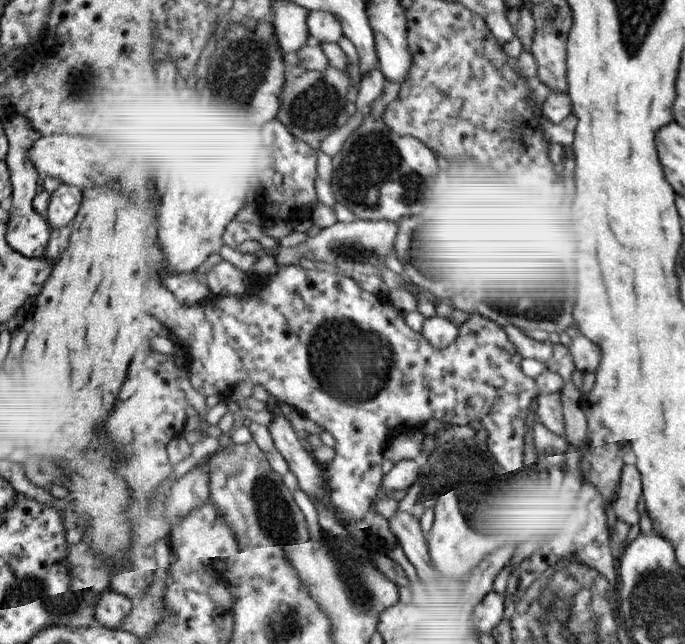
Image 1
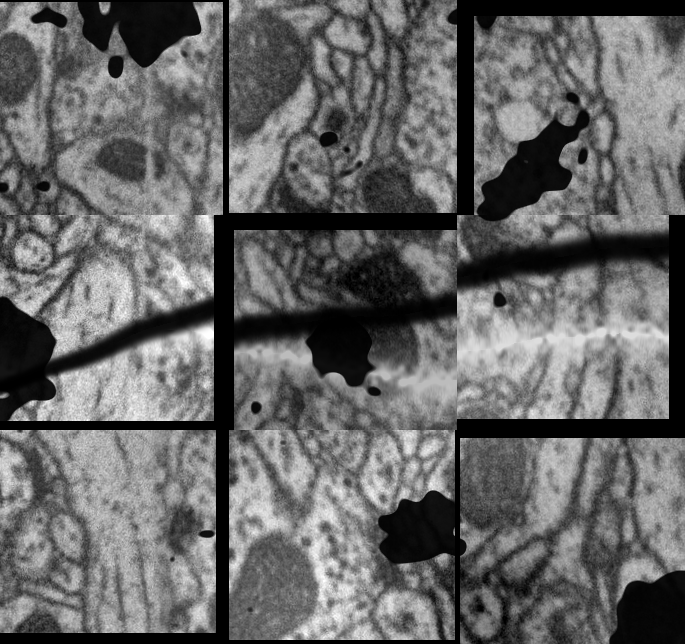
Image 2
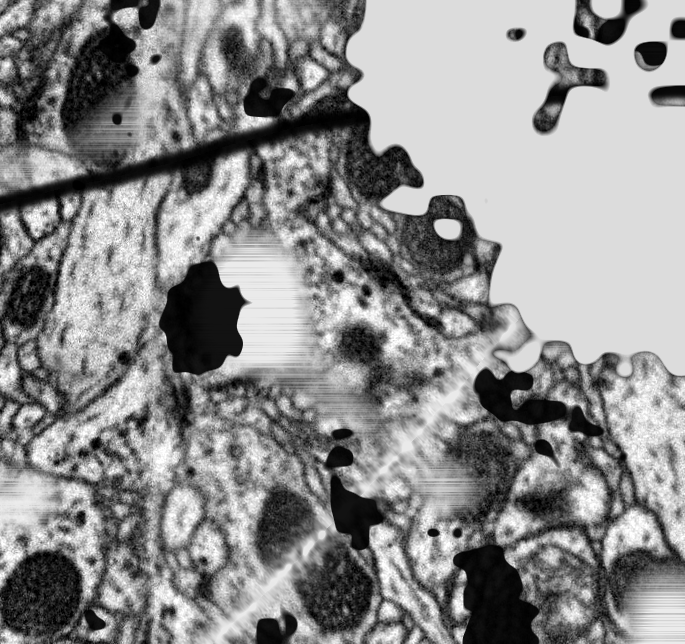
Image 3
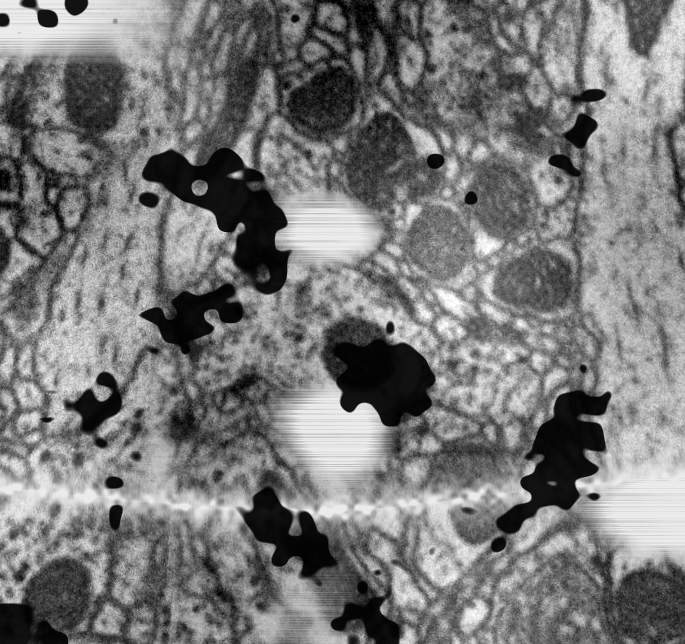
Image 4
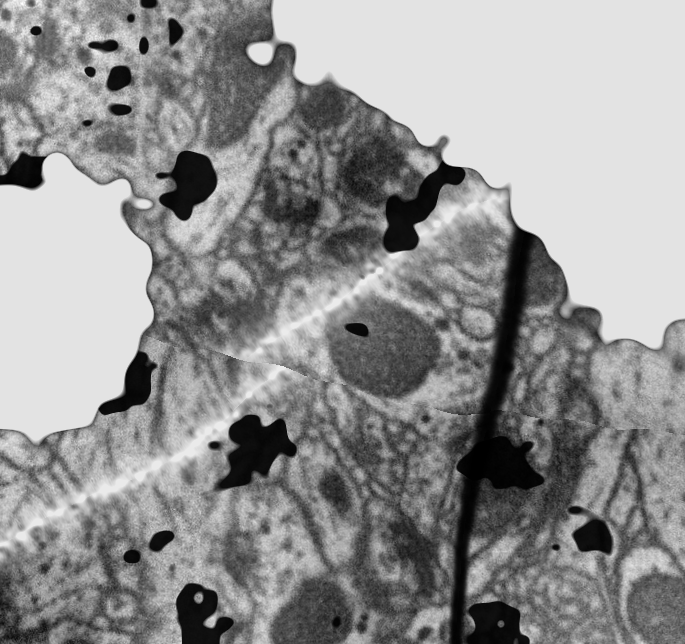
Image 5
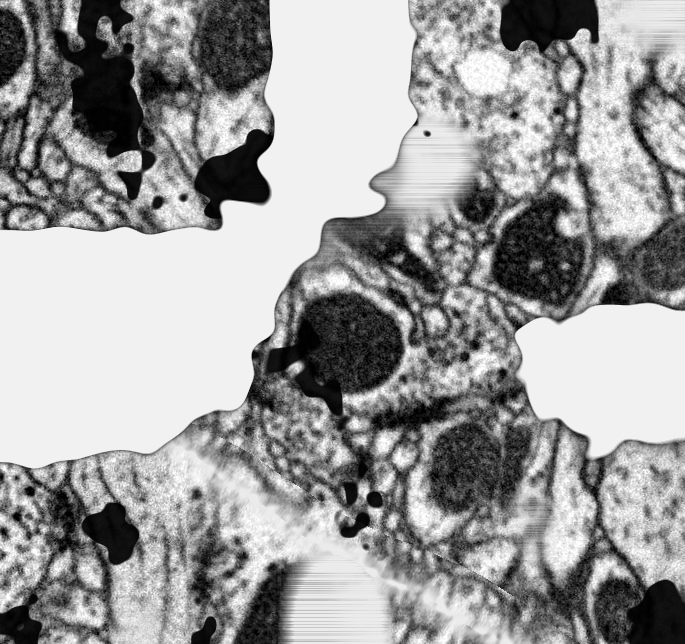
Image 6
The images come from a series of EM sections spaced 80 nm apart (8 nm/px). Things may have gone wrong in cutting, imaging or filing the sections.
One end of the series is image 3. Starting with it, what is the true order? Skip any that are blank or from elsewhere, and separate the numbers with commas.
3, 4, 1, 5, 2, 6

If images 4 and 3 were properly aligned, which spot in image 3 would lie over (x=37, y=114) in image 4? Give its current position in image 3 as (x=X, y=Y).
(x=44, y=136)

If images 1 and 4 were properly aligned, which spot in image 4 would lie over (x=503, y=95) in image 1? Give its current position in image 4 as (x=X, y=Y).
(x=513, y=89)

